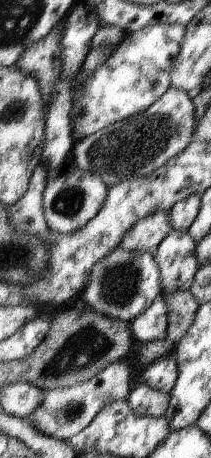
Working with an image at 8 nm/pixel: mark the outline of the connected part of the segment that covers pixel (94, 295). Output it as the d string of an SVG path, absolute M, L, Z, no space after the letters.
M118 246L114 255L102 259L94 273L90 275L90 283L82 295L87 307L92 307L102 315L131 323L140 313L144 313L154 303L156 296L162 292L160 270L152 253L124 251Z

